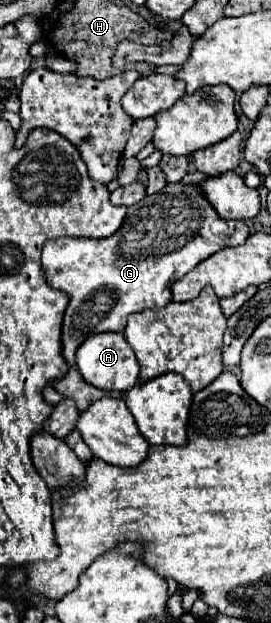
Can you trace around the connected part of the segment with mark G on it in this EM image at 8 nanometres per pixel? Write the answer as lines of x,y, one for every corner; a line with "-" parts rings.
167,184
165,192
145,196
141,202
129,206
123,220
123,228
109,238
57,238
47,240
41,254
41,268
51,288
69,294
69,306
61,326
61,354
67,366
75,364
75,352
93,334
123,332
127,316
145,308
163,308
171,302
171,284
183,278
199,262
223,250
225,246
243,244
249,236
249,228
239,220
221,220
211,204
201,196
195,184

